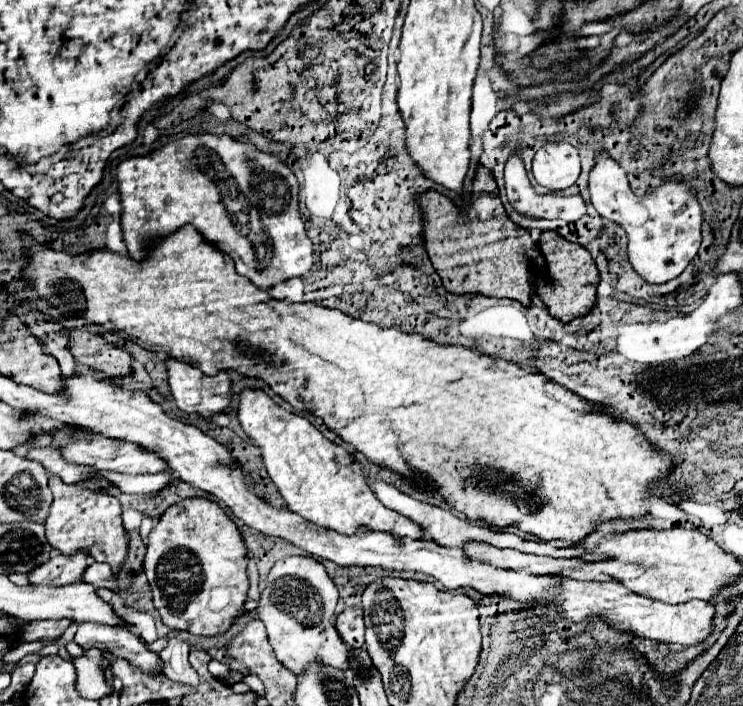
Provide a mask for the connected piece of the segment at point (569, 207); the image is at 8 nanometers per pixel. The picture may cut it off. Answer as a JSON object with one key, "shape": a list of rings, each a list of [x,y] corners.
{"shape":[[[517,148],[505,164],[505,190],[509,202],[525,216],[543,219],[561,219],[575,222],[585,214],[581,196],[541,195],[531,188],[521,150]]]}

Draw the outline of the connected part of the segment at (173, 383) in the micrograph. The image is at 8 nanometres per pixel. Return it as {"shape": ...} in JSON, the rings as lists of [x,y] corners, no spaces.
{"shape":[[[167,358],[165,366],[167,366],[167,384],[171,388],[171,396],[175,398],[179,410],[183,410],[187,414],[197,412],[201,416],[211,416],[211,414],[223,412],[229,406],[229,402],[231,402],[231,390],[229,390],[231,380],[225,372],[219,372],[215,376],[207,376],[199,368],[193,368],[187,362],[179,362],[175,358]]]}

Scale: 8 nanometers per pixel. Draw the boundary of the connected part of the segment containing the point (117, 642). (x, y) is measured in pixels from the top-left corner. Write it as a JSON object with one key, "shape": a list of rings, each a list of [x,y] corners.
{"shape":[[[81,624],[75,634],[75,642],[83,648],[95,646],[99,650],[109,650],[113,656],[125,658],[141,672],[163,672],[163,660],[153,650],[149,650],[149,646],[141,638],[137,638],[123,626],[115,628],[101,624]]]}

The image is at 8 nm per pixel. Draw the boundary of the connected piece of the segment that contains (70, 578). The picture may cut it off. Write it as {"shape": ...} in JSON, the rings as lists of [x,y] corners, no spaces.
{"shape":[[[79,550],[75,554],[59,554],[51,558],[49,562],[41,564],[29,574],[31,584],[47,584],[47,586],[65,586],[79,582],[83,578],[83,572],[89,566],[91,556],[85,550]]]}

